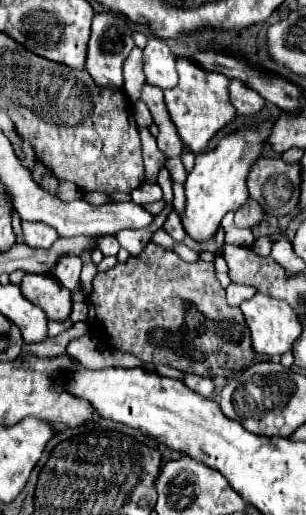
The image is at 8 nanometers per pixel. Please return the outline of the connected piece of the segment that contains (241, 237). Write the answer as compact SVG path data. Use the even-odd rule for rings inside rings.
M229 212L223 222L221 222L221 228L225 232L225 244L233 244L233 246L251 246L253 244L253 234L251 230L243 230L243 228L237 228L233 224L233 214Z

